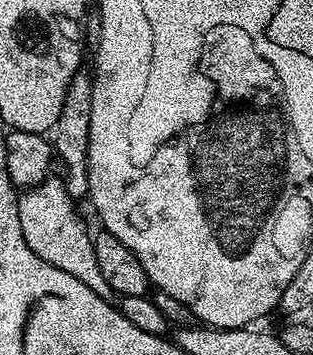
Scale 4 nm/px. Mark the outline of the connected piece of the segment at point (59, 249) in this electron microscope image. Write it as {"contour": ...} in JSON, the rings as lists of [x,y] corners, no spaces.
{"contour":[[[55,175],[48,176],[40,185],[30,186],[26,191],[20,192],[17,197],[17,215],[21,219],[23,244],[33,257],[45,259],[47,265],[58,267],[73,281],[85,283],[85,287],[104,303],[114,302],[117,295],[109,283],[105,283],[105,275],[101,275],[92,230],[87,230],[75,205],[76,198],[65,191],[62,180]]]}

